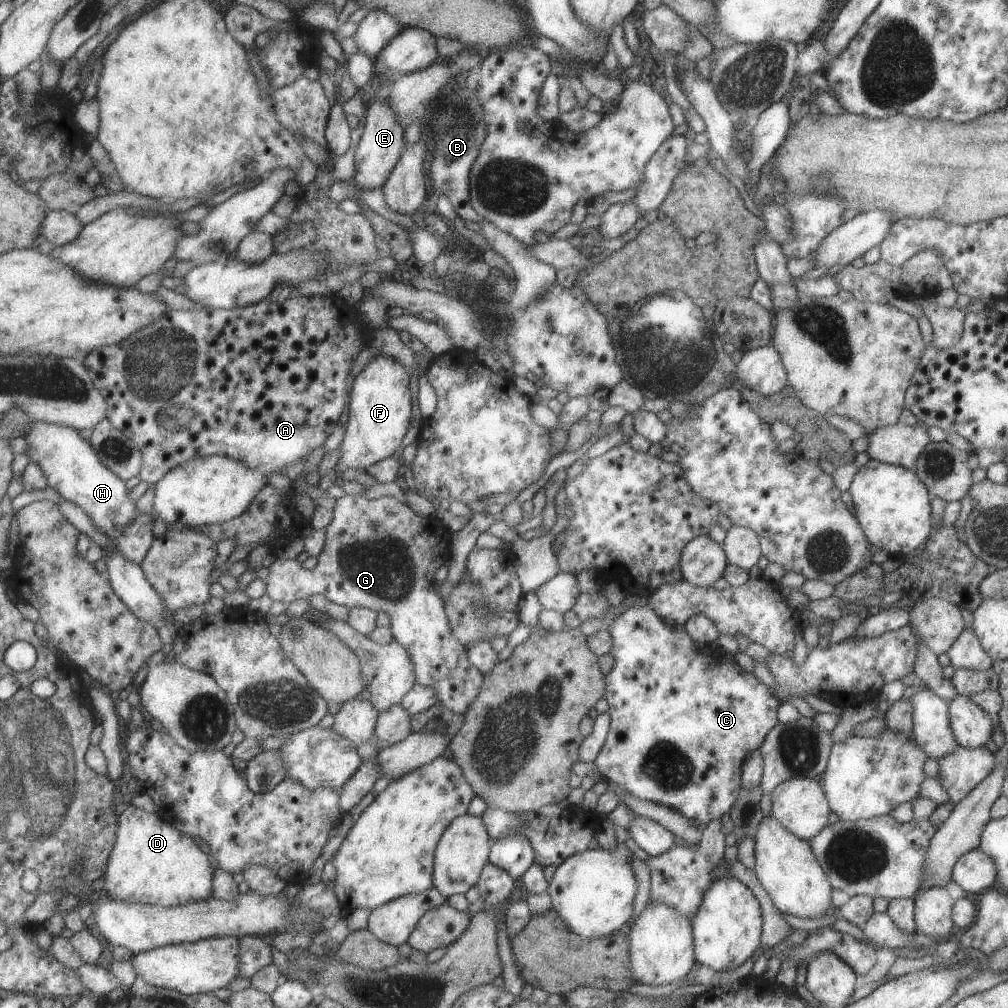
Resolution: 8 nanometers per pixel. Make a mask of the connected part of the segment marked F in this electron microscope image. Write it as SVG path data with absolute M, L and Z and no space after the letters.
M377 355L372 358L353 380L348 412L347 436L343 442L341 456L342 472L345 468L369 468L393 456L405 434L413 414L413 390L410 370L391 355Z

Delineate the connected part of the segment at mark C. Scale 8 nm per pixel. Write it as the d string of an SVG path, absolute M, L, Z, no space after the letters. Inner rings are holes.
M648 606L625 609L625 612L618 616L612 616L612 623L608 633L612 640L611 654L614 663L609 672L605 675L605 698L608 704L607 714L610 716L610 727L607 731L603 746L599 749L594 763L597 770L612 783L622 786L635 798L649 801L658 805L673 808L680 812L689 821L708 823L710 820L717 820L722 814L728 812L733 806L740 789L741 764L743 759L755 749L758 749L765 738L765 735L778 723L776 710L780 701L771 696L772 690L765 686L751 673L745 673L737 664L730 665L729 658L721 661L715 656L703 656L693 648L693 641L687 636L683 625L668 625L659 618Z

